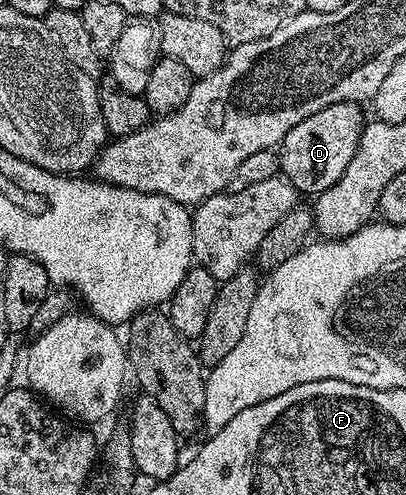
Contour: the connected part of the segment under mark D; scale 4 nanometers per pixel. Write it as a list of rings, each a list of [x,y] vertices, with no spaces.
[[[337,102],[333,106],[325,106],[325,110],[309,114],[305,122],[297,122],[297,126],[285,134],[283,143],[277,148],[279,171],[296,193],[324,192],[341,178],[341,174],[345,174],[345,166],[353,162],[353,154],[357,154],[357,142],[361,142],[363,133],[365,117],[359,108],[362,107],[356,102]]]

